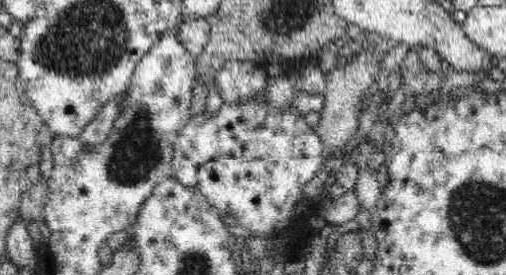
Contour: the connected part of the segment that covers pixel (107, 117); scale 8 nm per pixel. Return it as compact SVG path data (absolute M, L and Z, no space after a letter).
M125 92L119 93L107 101L97 116L87 126L83 127L79 140L84 143L86 148L101 146L107 140L107 136L111 134L115 119L119 114L119 106L121 106L124 94Z

